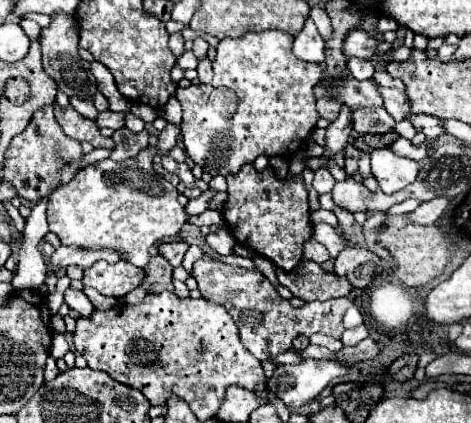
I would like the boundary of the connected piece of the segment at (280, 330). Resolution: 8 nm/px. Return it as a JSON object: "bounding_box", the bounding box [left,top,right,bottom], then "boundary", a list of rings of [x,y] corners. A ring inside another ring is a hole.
{"bounding_box":[191,259,351,361],"boundary":[[[199,259],[193,265],[191,275],[197,279],[203,299],[219,303],[233,313],[233,321],[239,329],[241,343],[259,361],[267,361],[267,359],[273,359],[277,353],[289,351],[291,341],[297,335],[309,337],[313,333],[323,333],[333,339],[341,339],[341,333],[345,329],[343,315],[351,307],[351,301],[347,297],[313,301],[295,309],[287,303],[287,299],[283,299],[277,293],[277,289],[269,283],[269,279],[259,271],[225,265],[217,259]]]}

